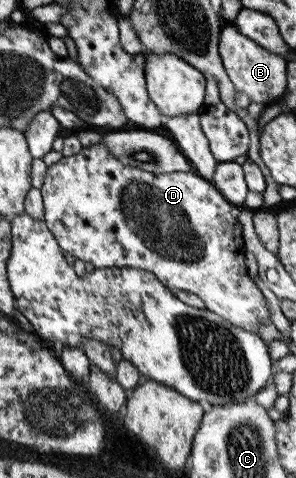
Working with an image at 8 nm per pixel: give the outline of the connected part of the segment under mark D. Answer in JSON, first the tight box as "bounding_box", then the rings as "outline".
{"bounding_box":[41,140,269,332],"outline":[[[103,140],[93,146],[83,147],[78,154],[62,157],[58,162],[47,167],[47,176],[43,182],[41,196],[43,198],[43,210],[47,228],[53,233],[55,240],[63,252],[71,254],[73,258],[79,258],[83,262],[91,262],[96,269],[101,268],[140,268],[148,270],[156,276],[161,284],[169,289],[179,289],[196,294],[205,303],[206,309],[222,316],[227,322],[241,327],[242,329],[256,332],[261,320],[269,320],[269,308],[263,293],[259,290],[255,281],[249,277],[245,266],[245,252],[242,228],[240,223],[231,214],[231,205],[220,190],[215,188],[212,181],[207,181],[195,172],[172,172],[168,174],[152,174],[145,170],[124,165],[120,160],[109,152]]]}

